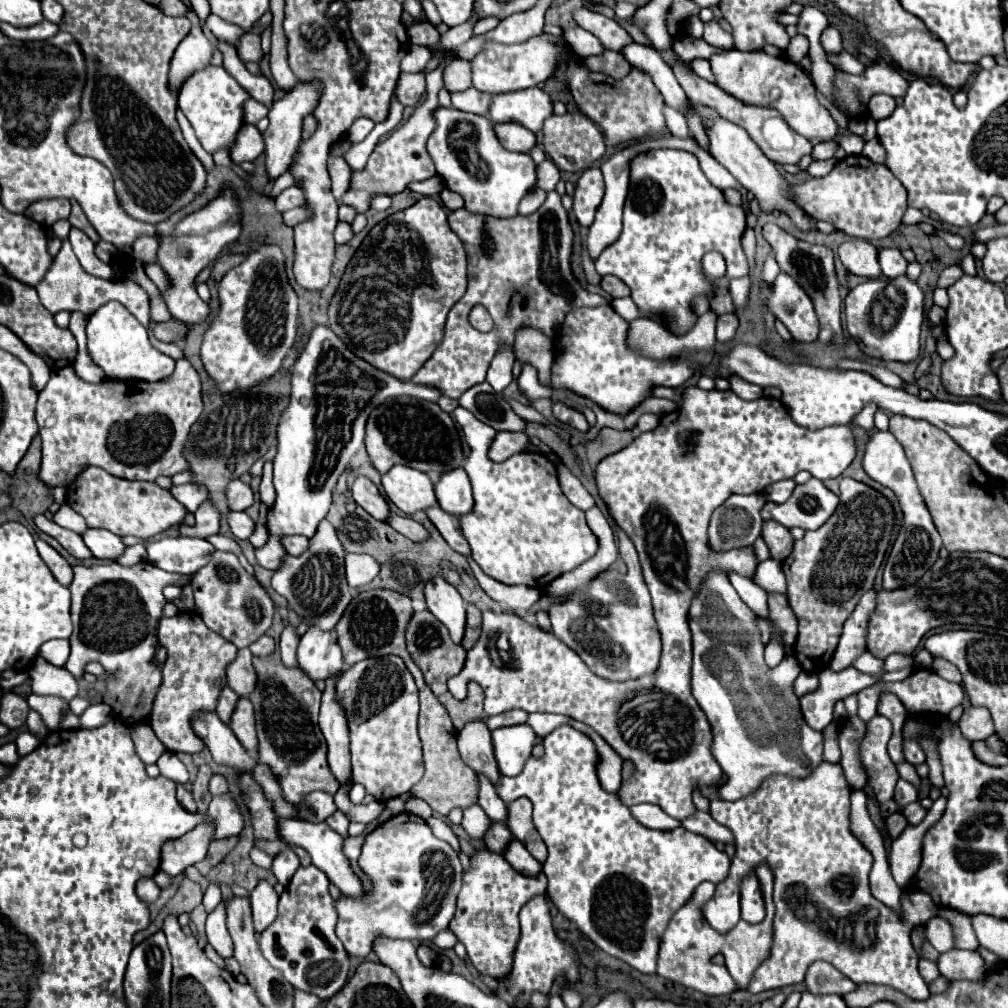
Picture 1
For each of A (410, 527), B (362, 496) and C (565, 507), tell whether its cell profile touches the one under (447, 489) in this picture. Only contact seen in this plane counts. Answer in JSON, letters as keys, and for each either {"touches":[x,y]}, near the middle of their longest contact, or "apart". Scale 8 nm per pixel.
{"A":"apart","B":"apart","C":{"touches":[471,489]}}

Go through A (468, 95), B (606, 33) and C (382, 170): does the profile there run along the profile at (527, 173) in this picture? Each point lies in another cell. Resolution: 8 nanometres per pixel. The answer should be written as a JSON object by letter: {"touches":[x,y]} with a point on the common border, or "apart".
{"A":{"touches":[468,112]},"B":"apart","C":{"touches":[427,140]}}

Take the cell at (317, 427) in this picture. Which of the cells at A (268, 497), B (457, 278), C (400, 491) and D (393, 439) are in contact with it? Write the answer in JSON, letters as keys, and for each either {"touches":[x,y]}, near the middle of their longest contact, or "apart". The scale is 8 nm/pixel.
{"A":{"touches":[273,485]},"B":{"touches":[364,359]},"C":"apart","D":{"touches":[386,401]}}

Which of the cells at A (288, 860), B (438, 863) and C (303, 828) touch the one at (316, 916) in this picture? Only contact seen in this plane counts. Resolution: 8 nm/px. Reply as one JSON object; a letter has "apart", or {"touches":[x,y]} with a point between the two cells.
{"A":{"touches":[293,876]},"B":{"touches":[335,932]},"C":{"touches":[323,871]}}

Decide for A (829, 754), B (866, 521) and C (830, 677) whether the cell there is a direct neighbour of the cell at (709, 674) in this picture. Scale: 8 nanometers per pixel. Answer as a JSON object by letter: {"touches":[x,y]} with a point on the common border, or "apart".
{"A":{"touches":[823,745]},"B":{"touches":[797,661]},"C":{"touches":[804,719]}}

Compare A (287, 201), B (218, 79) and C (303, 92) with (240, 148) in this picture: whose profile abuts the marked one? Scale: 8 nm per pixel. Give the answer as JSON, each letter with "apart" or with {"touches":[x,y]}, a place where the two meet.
{"A":"apart","B":{"touches":[235,136]},"C":{"touches":[262,142]}}

